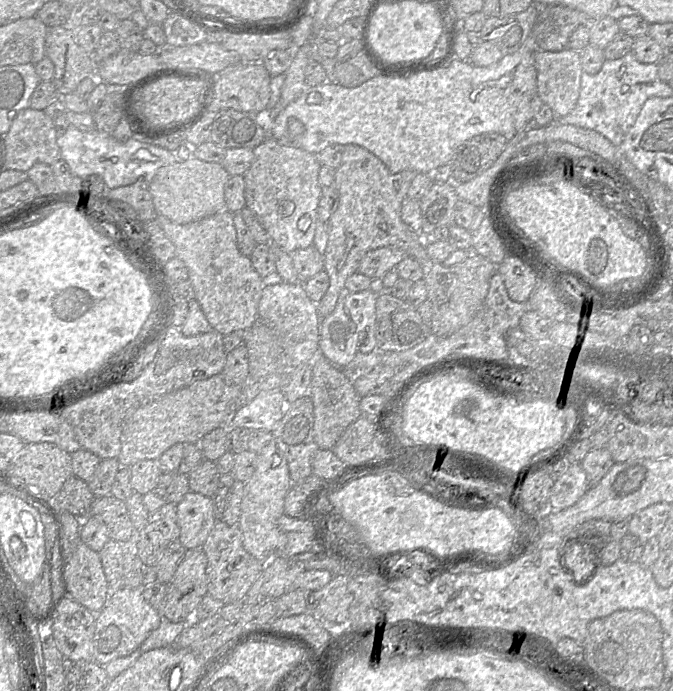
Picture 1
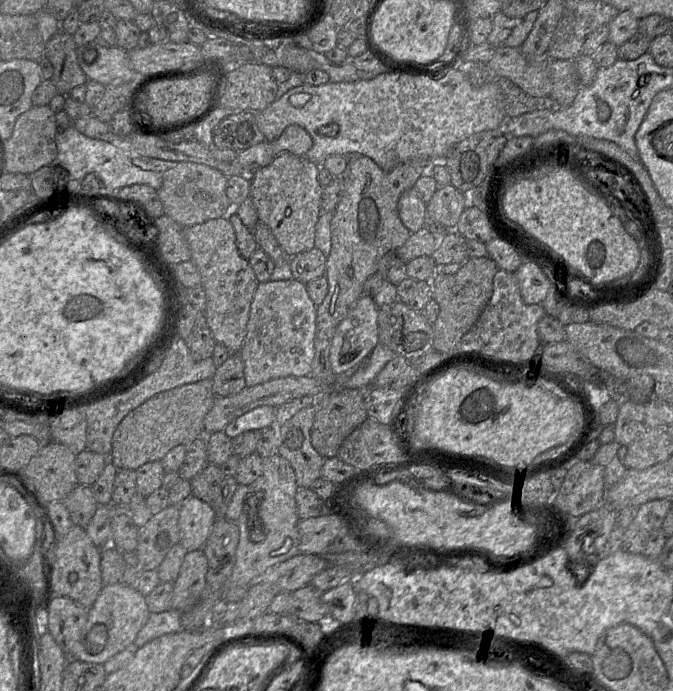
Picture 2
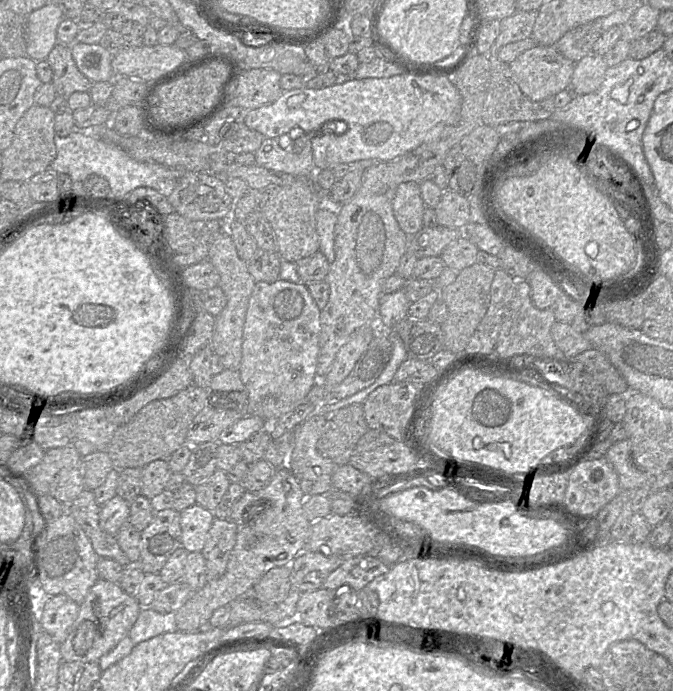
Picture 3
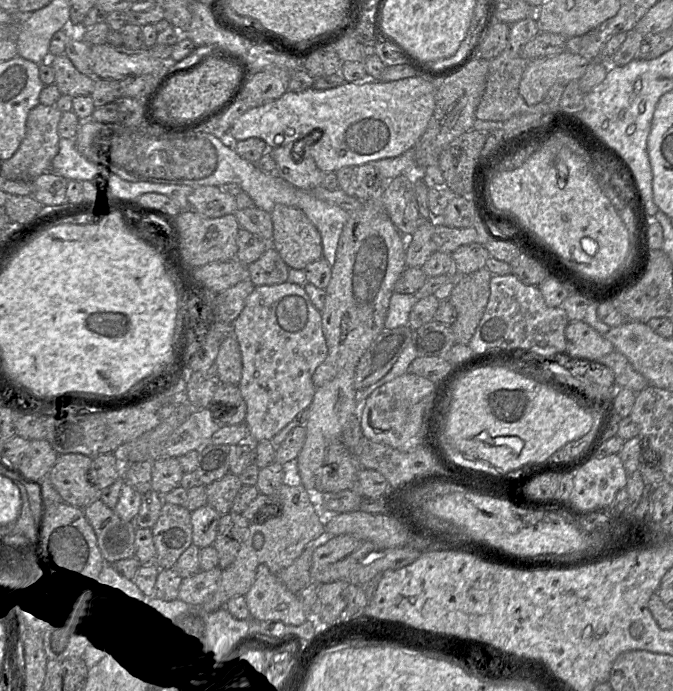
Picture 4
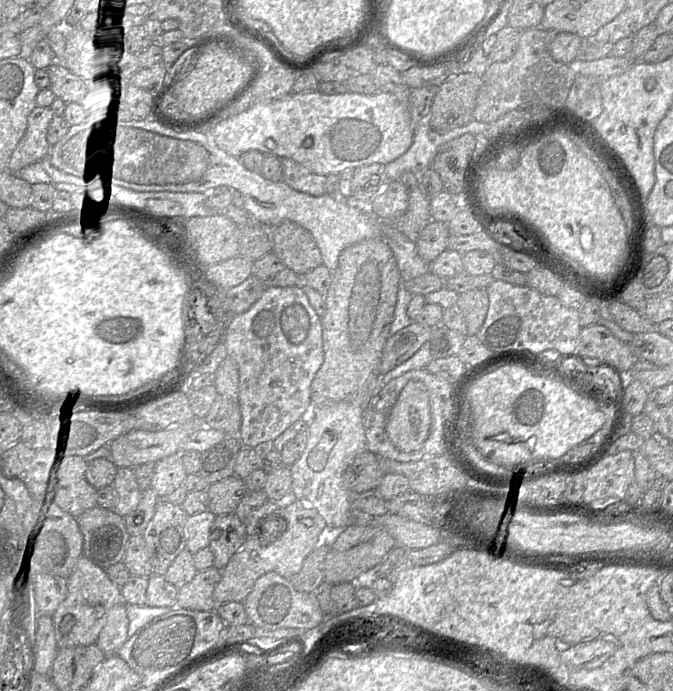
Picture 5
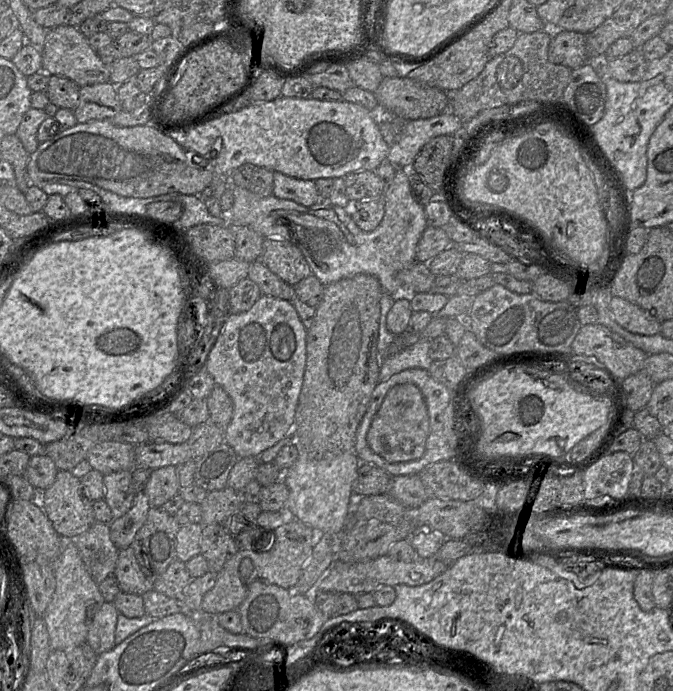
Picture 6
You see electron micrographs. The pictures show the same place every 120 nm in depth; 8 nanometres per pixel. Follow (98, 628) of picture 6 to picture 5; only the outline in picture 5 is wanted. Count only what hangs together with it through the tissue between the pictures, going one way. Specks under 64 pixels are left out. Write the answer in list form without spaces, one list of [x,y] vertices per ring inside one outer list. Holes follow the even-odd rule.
[[[124,602],[113,606],[108,612],[105,626],[101,630],[96,645],[106,655],[115,655],[128,639],[128,618]]]

